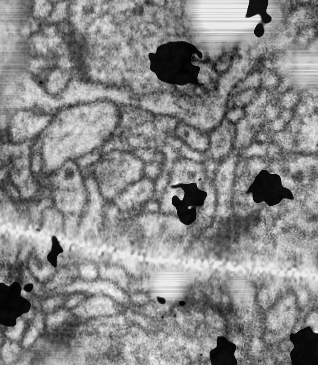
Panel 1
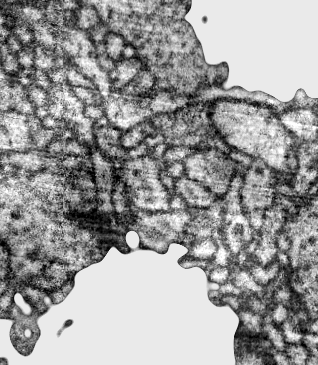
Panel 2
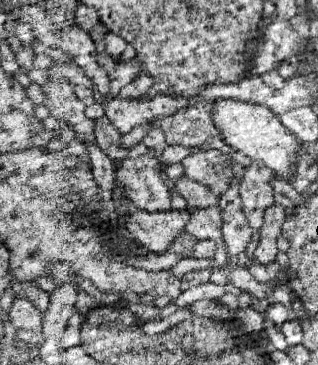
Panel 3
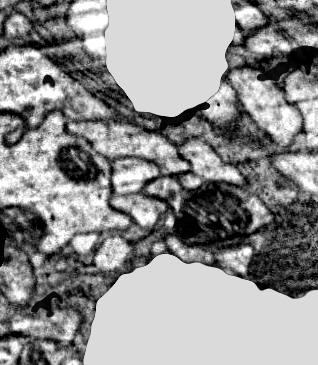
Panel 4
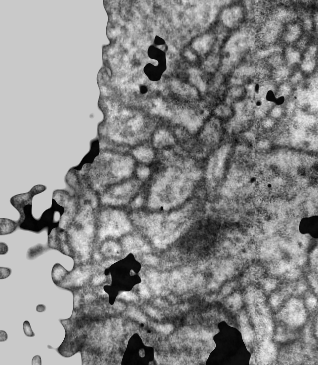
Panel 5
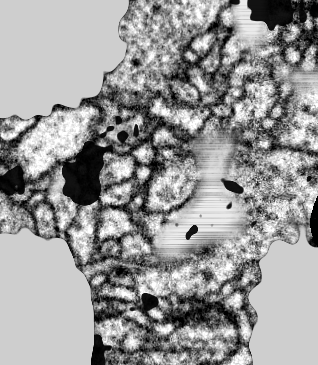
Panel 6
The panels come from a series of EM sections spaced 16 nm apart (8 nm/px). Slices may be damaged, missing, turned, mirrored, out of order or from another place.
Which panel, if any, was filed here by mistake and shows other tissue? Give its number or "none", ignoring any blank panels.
4

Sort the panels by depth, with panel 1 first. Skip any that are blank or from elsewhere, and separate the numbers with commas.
1, 2, 3, 5, 6

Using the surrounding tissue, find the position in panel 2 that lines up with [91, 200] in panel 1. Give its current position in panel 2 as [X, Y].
[237, 197]

